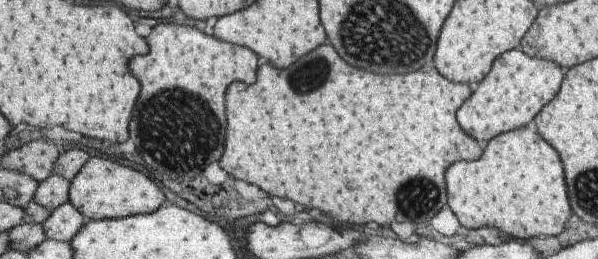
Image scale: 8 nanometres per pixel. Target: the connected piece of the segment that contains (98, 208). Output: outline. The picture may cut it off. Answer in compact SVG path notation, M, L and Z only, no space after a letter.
M90 156L78 175L70 181L68 202L70 202L87 220L125 218L134 214L145 214L158 210L164 195L156 183L148 181L138 171L106 157Z

